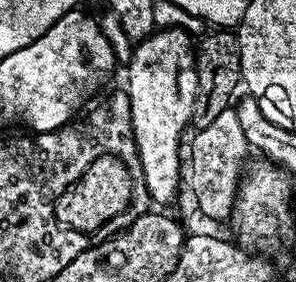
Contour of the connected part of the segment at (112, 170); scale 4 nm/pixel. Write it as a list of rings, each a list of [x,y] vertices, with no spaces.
[[[104,154],[87,168],[83,176],[53,202],[53,219],[63,229],[75,230],[80,234],[94,234],[114,216],[127,209],[134,198],[132,178],[125,162],[121,157]]]

